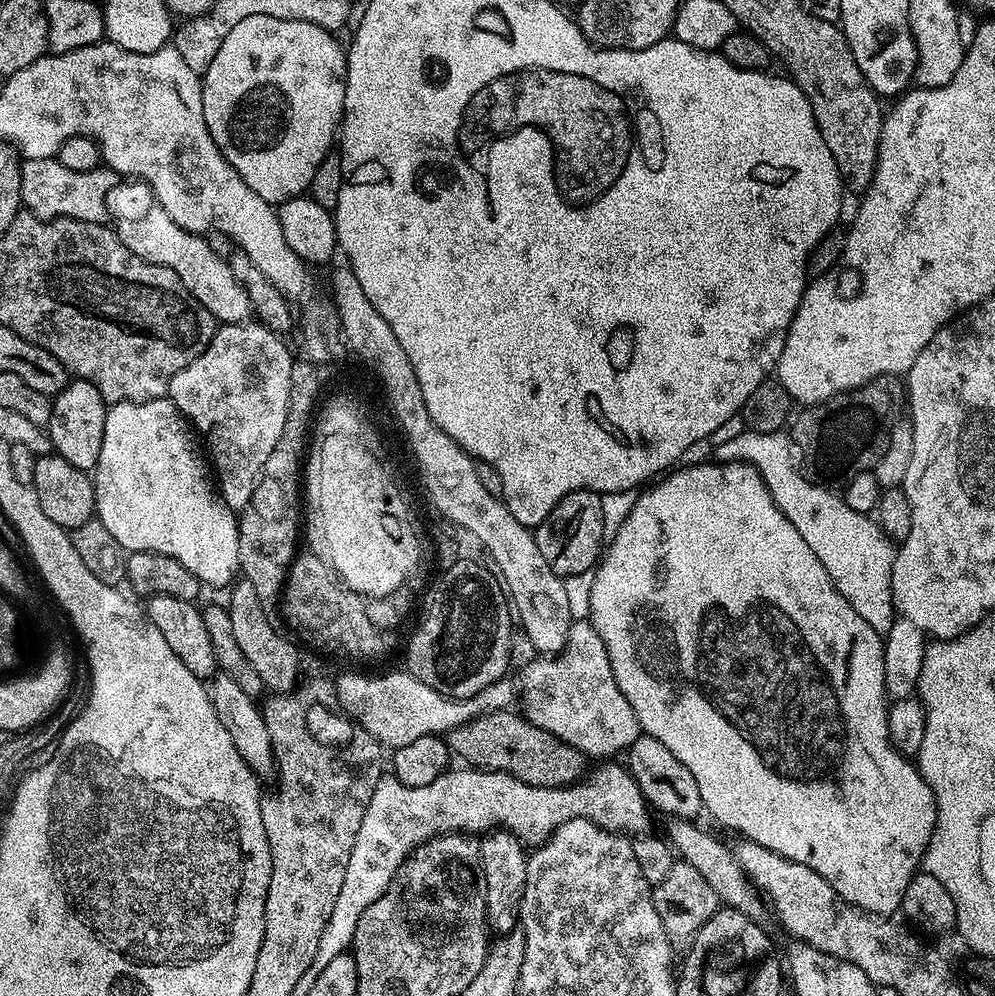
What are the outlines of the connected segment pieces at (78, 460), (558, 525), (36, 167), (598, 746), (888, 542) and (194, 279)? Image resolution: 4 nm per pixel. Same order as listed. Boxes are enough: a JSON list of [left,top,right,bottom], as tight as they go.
[[46,379,107,473],[534,492,606,577],[20,158,117,224],[519,620,641,758],[715,430,898,633],[115,206,253,324]]

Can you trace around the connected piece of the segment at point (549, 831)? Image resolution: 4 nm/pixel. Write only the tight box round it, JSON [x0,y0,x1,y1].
[308,762,653,978]

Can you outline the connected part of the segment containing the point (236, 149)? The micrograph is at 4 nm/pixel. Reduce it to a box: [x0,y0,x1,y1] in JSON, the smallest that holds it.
[200,14,348,206]

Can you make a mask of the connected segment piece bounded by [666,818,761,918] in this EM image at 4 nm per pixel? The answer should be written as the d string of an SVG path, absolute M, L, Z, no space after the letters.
M672 818L667 823L669 824L666 839L674 849L675 855L683 863L694 866L694 870L702 873L702 878L706 878L707 884L714 889L714 894L720 899L721 905L736 908L742 914L753 918L759 917L761 897L758 895L756 885L748 879L742 866L736 860L735 853L718 837L711 836L706 829L699 828L692 820Z

